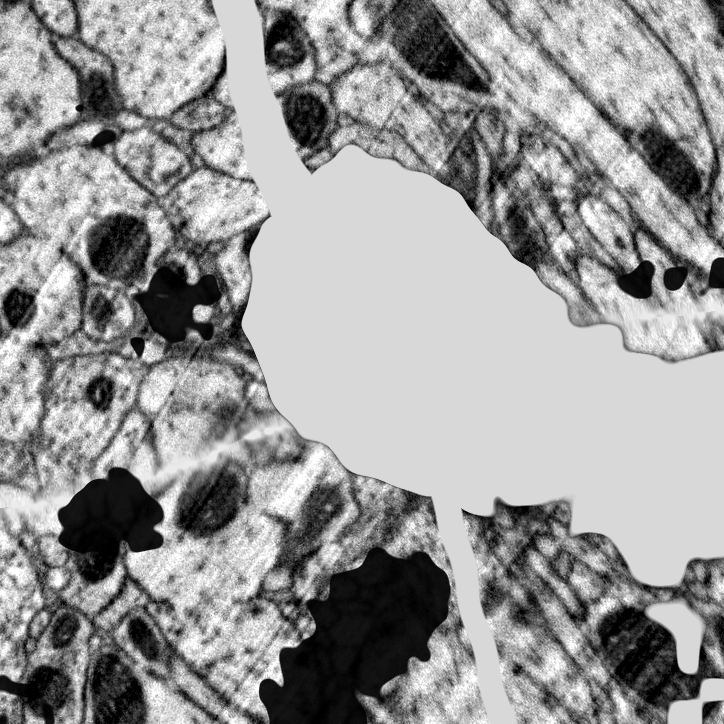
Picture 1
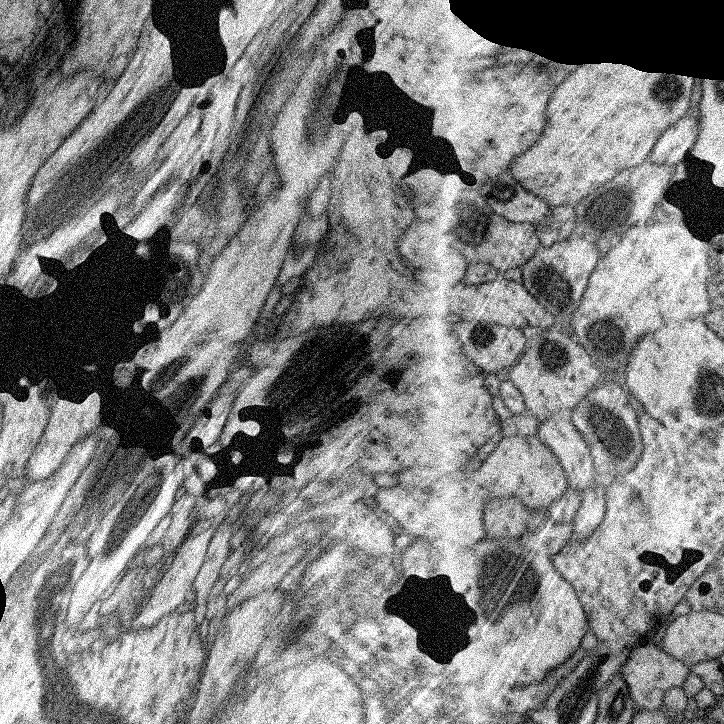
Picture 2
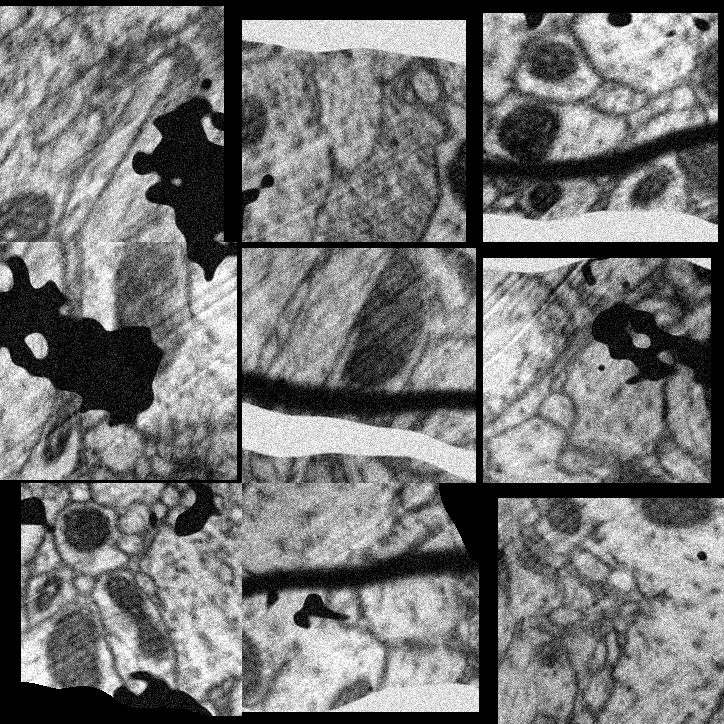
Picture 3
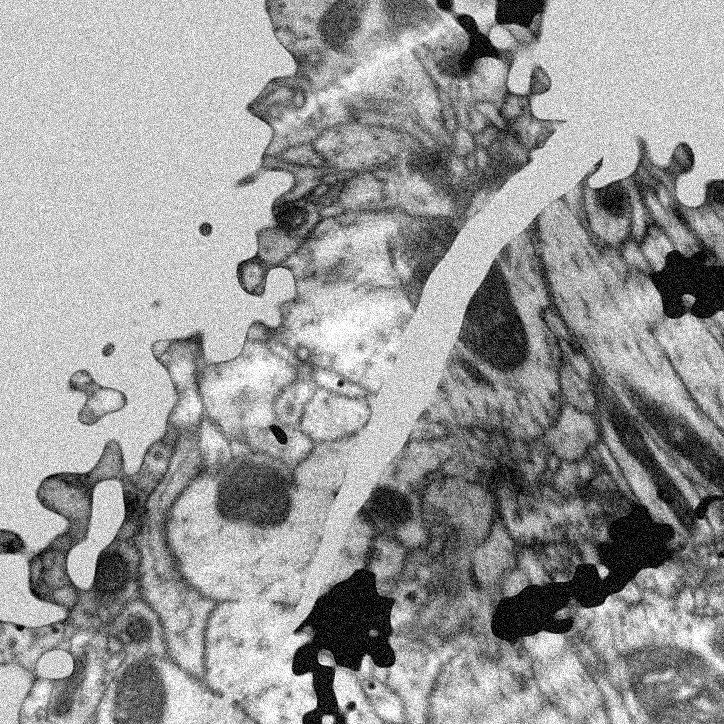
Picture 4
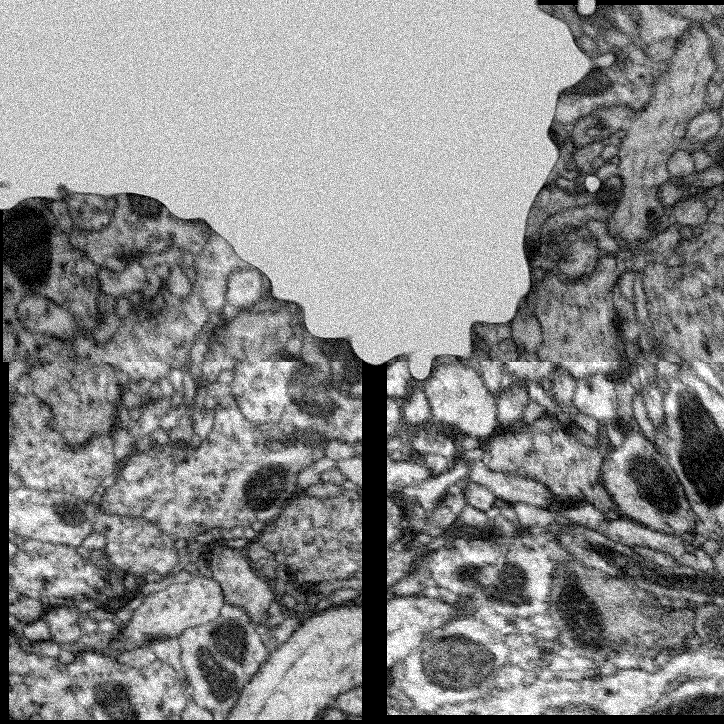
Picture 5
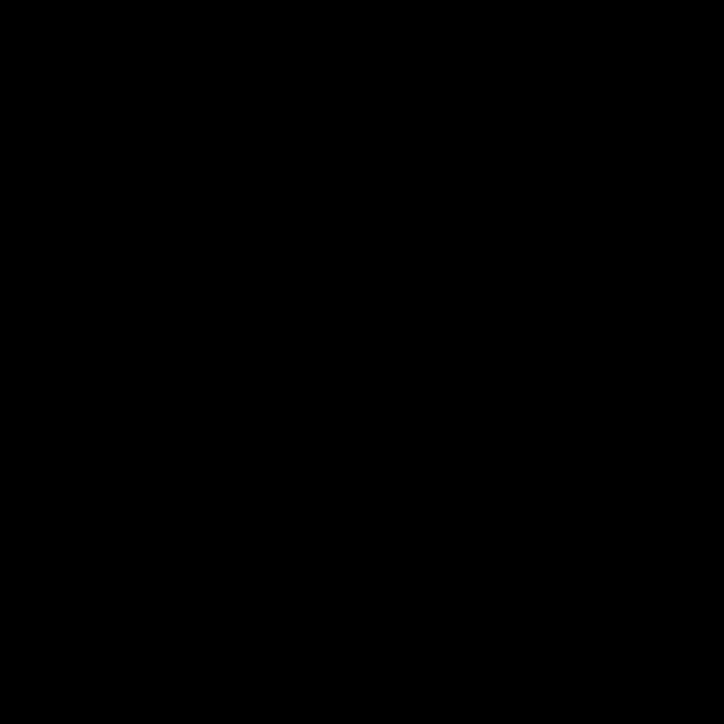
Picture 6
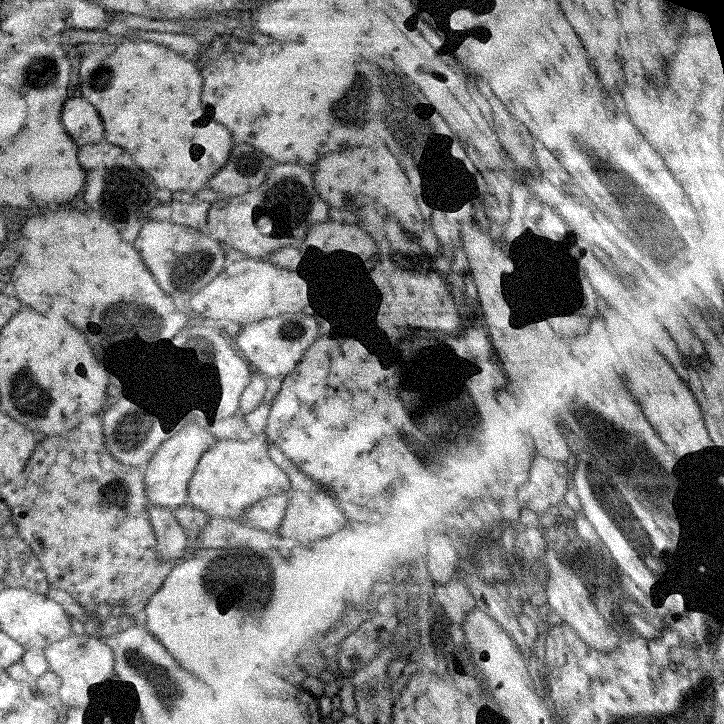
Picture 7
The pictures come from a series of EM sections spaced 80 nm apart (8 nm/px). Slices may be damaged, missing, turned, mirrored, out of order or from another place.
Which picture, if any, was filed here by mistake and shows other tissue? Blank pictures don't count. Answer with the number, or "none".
5

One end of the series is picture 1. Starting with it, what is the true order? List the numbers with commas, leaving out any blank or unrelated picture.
1, 3, 4, 7, 2

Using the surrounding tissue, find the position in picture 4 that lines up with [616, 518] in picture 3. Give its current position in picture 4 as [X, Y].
[307, 514]

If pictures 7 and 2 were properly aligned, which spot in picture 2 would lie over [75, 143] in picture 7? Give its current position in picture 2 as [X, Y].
[674, 160]

